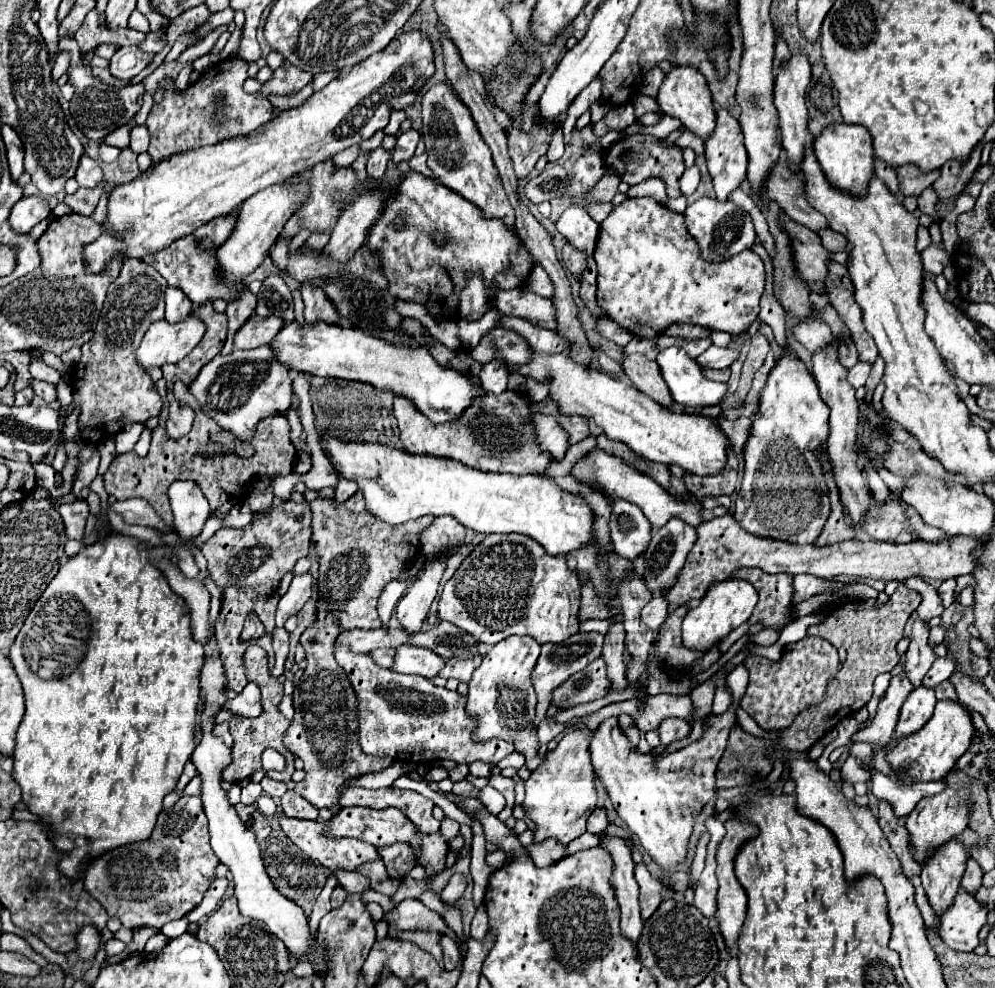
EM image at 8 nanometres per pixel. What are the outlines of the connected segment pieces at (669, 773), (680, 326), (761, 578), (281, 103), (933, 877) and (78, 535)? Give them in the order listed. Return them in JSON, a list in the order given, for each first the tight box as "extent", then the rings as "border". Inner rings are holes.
[{"extent":[589,665,749,875],"border":[[[739,665],[735,671],[731,671],[727,675],[727,685],[731,689],[733,707],[723,715],[709,715],[709,727],[705,727],[703,737],[669,755],[657,757],[639,753],[637,747],[633,747],[623,735],[617,717],[601,721],[601,725],[593,733],[589,753],[595,775],[605,785],[605,791],[609,793],[609,799],[623,823],[633,835],[637,835],[643,849],[653,857],[653,861],[663,869],[665,875],[669,875],[669,869],[685,859],[693,821],[701,813],[703,805],[711,797],[715,797],[717,763],[725,751],[729,731],[735,725],[735,709],[739,707],[739,699],[747,689],[747,681],[749,673],[745,665]]]},{"extent":[665,323,709,339],"border":[[[675,323],[665,329],[665,335],[669,337],[685,337],[685,339],[703,339],[709,335],[705,327],[699,325],[687,325],[687,323]]]},{"extent":[731,569,793,631],"border":[[[737,569],[731,573],[731,579],[749,581],[759,593],[759,601],[753,609],[753,615],[749,617],[749,625],[763,623],[765,629],[771,627],[781,631],[791,623],[793,575],[769,575],[761,569]]]},{"extent":[269,83,313,111],"border":[[[310,83],[295,95],[285,97],[271,95],[269,101],[275,109],[285,111],[302,105],[313,93],[313,85]]]},{"extent":[921,839,969,917],"border":[[[953,839],[941,845],[941,849],[933,853],[931,861],[923,865],[923,873],[921,873],[923,889],[937,917],[941,917],[945,909],[949,909],[953,897],[957,895],[967,857],[969,855],[963,843]]]},{"extent":[59,501,89,541],"border":[[[75,501],[71,505],[61,505],[59,513],[63,517],[67,537],[81,541],[83,533],[85,533],[85,523],[87,523],[87,517],[89,517],[87,501]]]}]

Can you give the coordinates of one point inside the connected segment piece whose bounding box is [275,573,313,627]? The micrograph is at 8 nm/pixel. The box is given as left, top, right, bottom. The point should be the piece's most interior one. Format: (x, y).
(300, 591)

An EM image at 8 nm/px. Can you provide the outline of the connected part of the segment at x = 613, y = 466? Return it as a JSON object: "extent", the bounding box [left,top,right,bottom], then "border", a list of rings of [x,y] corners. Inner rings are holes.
{"extent":[571,449,703,529],"border":[[[593,449],[585,457],[581,457],[575,463],[575,467],[571,469],[571,475],[575,477],[575,481],[585,483],[585,485],[601,491],[609,499],[609,503],[613,503],[617,499],[625,499],[629,503],[635,503],[637,507],[641,507],[641,511],[645,513],[645,517],[649,519],[653,529],[661,529],[673,517],[689,523],[691,527],[697,527],[703,521],[701,519],[703,505],[699,499],[687,499],[687,501],[677,499],[667,489],[663,489],[659,483],[655,483],[651,477],[643,475],[641,471],[637,471],[629,463],[625,463],[621,457],[613,457],[613,455],[605,453],[603,449]]]}

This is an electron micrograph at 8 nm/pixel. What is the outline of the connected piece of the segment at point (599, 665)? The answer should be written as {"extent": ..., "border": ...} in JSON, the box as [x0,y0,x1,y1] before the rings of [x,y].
{"extent":[553,659,609,709],"border":[[[603,659],[589,663],[581,673],[571,675],[553,693],[553,705],[559,709],[569,709],[579,703],[595,701],[609,693],[609,677]]]}

